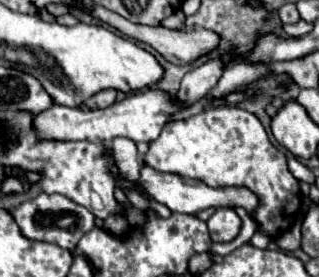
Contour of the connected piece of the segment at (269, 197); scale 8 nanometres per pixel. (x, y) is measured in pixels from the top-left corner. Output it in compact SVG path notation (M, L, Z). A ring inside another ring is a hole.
M237 106L207 108L187 120L167 122L159 138L149 142L143 162L157 172L203 180L211 188L247 186L261 198L261 206L253 214L259 232L273 238L291 226L293 214L299 210L301 190L287 166L285 154L271 144L259 118Z

